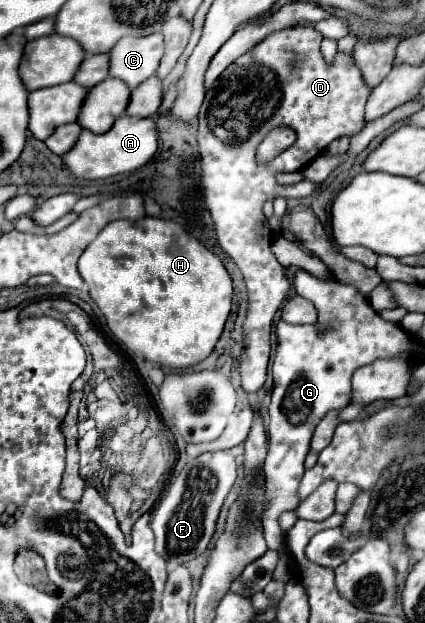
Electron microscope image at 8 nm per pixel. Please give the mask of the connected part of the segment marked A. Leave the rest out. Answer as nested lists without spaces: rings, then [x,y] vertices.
[[[121,115],[115,119],[113,127],[107,133],[95,135],[83,129],[73,149],[69,149],[61,159],[73,177],[85,179],[85,181],[97,181],[97,179],[105,179],[105,177],[113,177],[119,173],[129,173],[129,171],[139,169],[153,157],[155,151],[157,151],[155,123],[149,117],[137,119],[137,117]]]

